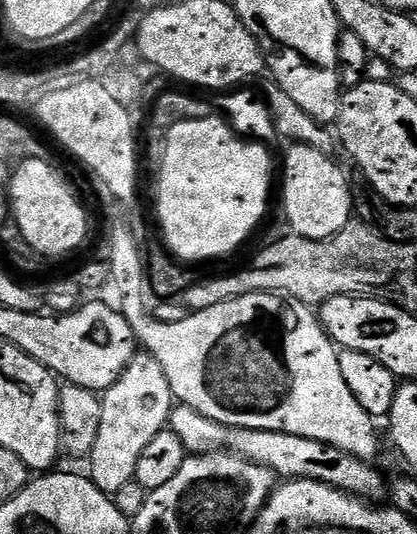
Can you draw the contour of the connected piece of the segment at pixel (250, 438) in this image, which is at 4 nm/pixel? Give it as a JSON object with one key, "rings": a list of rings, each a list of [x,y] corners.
{"rings":[[[176,404],[171,412],[169,429],[170,432],[178,435],[188,454],[191,455],[220,451],[238,453],[239,456],[253,463],[272,469],[283,479],[320,481],[372,503],[382,502],[385,497],[385,481],[383,485],[382,475],[371,466],[374,464],[370,460],[354,457],[352,453],[321,443],[317,439],[305,439],[301,435],[289,435],[277,431],[238,429],[232,425],[222,425],[193,411],[193,407],[181,404]]]}

